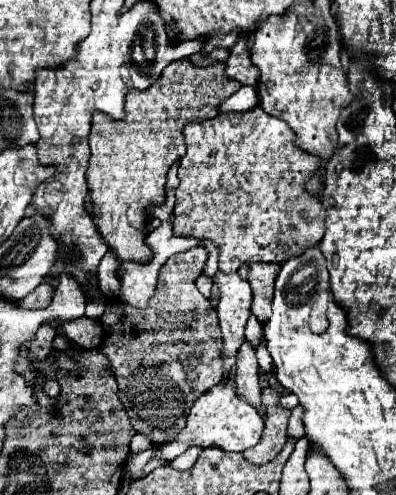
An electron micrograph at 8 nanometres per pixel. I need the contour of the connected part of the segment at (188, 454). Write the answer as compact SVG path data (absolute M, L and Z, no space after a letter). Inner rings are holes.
M192 447L192 449L184 451L180 457L176 457L176 459L172 459L172 461L168 461L166 465L168 465L168 467L174 467L174 469L180 471L191 469L192 465L194 465L194 461L196 461L196 451L200 451L200 447Z

